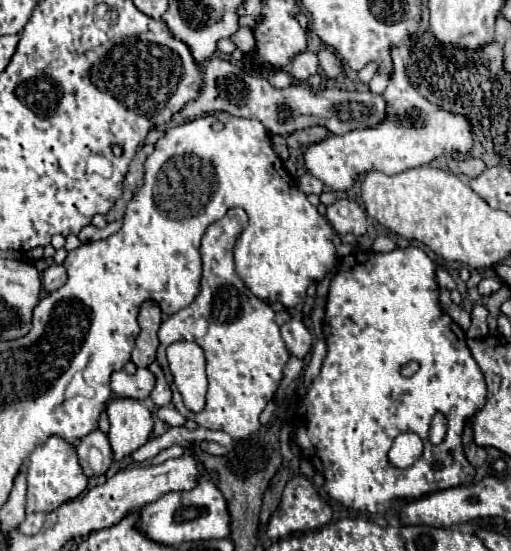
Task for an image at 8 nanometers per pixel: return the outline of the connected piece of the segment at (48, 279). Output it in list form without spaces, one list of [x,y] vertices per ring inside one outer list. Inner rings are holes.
[[[55,264],[55,266],[49,266],[45,272],[43,272],[43,288],[45,292],[53,292],[57,288],[61,288],[67,280],[67,272],[63,266]]]

